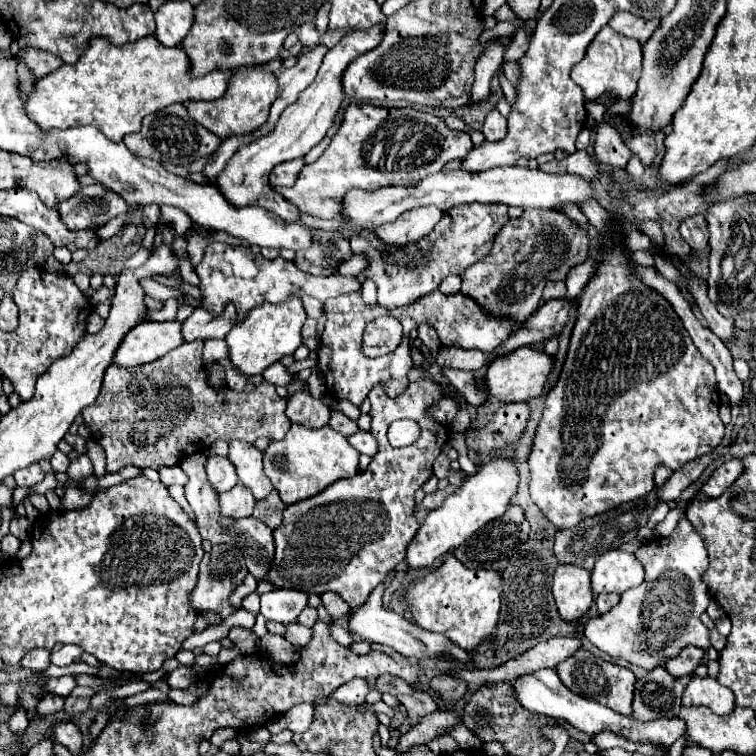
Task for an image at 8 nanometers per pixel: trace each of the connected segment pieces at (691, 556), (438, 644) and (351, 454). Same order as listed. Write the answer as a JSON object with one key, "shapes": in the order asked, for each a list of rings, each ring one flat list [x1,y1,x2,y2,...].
{"shapes":[[[682,518,670,538,656,538,642,544,634,556,644,566,644,582,624,592,620,604,606,614,590,616,582,630,586,640,604,654,644,670,662,666,686,646,708,650,708,628,700,622,700,616,712,600,708,586,702,580,702,574,708,568,708,552,692,524]],[[390,570,386,574,386,578,376,586,376,590,370,594,370,598,362,606,352,610,350,632,354,634,354,638,356,640,368,640,372,644,390,646,390,648,394,648,398,654,402,654,406,658,416,658,416,660,438,660,438,658,444,658,446,662,452,662,456,666,460,666,460,664,474,664,474,658,470,656,470,652,460,648,460,646,456,646,444,634,436,634,436,632,424,630,418,624,412,624,404,616,400,616,396,612,390,612,390,610,386,610,382,606,382,594,384,594,386,586,390,586,392,578,394,578,394,570]],[[292,424,284,440,270,442,266,448,264,470,284,504,294,504,316,496,336,480,354,476,358,472,358,458,360,452,348,444,348,438,334,432,330,426,310,430,306,426]]]}

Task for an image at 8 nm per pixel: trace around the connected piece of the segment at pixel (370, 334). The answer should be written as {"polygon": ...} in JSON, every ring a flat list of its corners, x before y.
{"polygon":[[380,316,364,330,362,352,368,358,392,352,402,340,402,326,394,316]]}

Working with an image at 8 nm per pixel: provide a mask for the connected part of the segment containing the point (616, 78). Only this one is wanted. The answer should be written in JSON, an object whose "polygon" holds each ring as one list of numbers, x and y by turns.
{"polygon":[[604,26,600,34,596,34,596,38,590,42,586,56,572,68,570,76,582,88,586,102,600,102,602,96,610,100,628,100,636,92,636,82,640,78,640,62,640,42,614,32,610,26]]}

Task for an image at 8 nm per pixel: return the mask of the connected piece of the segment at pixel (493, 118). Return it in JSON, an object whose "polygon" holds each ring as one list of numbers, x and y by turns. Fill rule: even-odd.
{"polygon":[[492,110,486,120,484,120,484,126,482,126,482,132,486,136,488,142,498,142,506,136,508,132,508,122,504,116,500,116,498,110]]}

